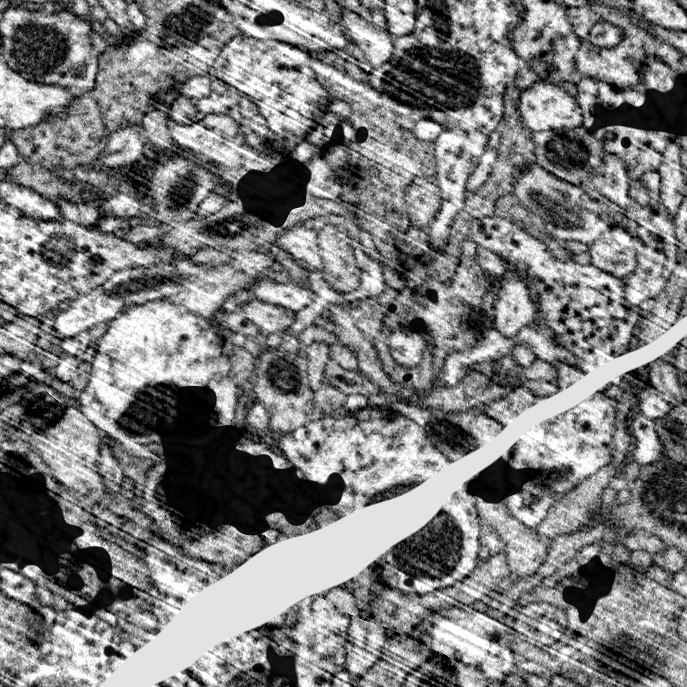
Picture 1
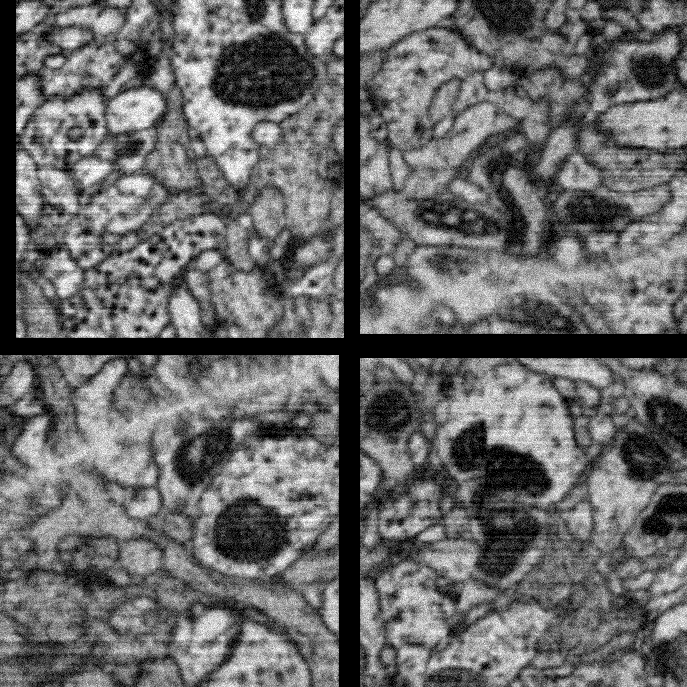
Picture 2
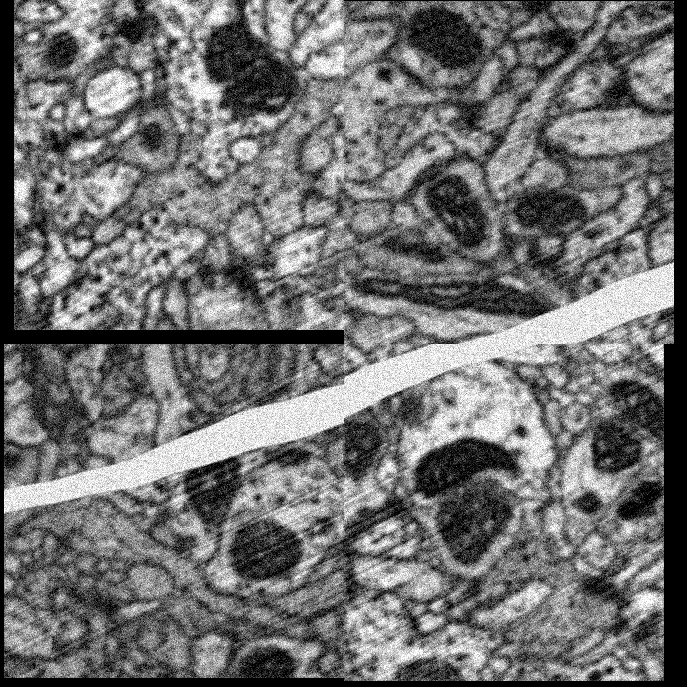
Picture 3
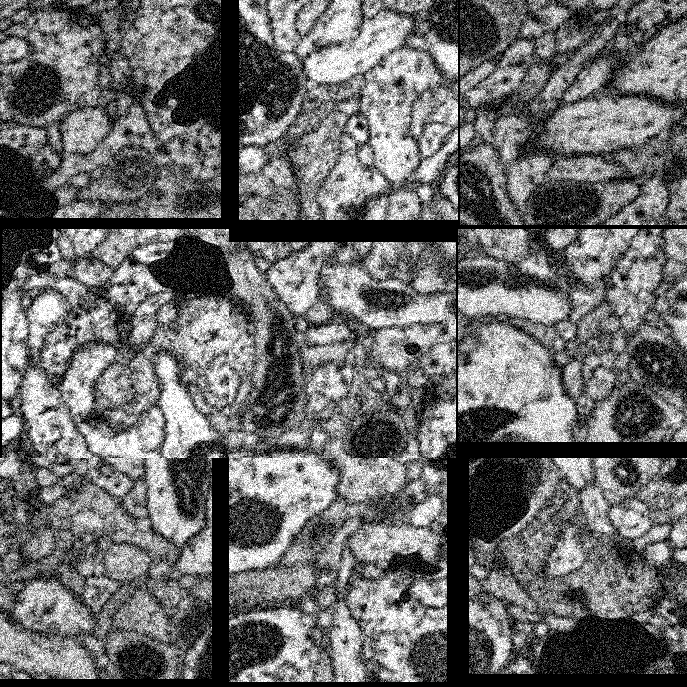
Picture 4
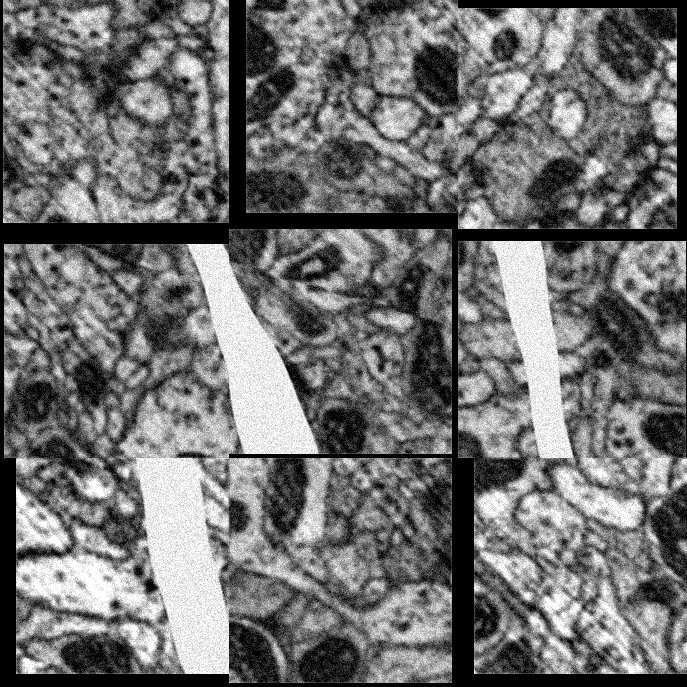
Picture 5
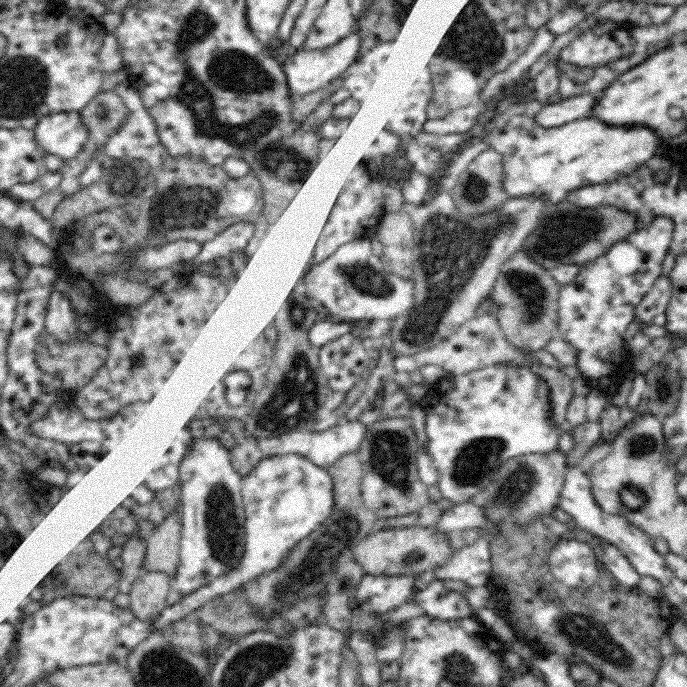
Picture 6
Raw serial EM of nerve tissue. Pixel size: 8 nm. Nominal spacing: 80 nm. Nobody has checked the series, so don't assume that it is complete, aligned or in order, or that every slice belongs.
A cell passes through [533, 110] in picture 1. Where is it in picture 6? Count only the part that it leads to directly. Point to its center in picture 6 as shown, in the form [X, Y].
[63, 135]

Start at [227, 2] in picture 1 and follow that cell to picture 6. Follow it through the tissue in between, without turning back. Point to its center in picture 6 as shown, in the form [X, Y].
[305, 71]

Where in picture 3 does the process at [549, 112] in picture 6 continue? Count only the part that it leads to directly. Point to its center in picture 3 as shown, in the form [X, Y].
[590, 88]

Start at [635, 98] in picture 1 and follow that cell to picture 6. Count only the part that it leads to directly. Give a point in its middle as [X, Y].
[15, 158]

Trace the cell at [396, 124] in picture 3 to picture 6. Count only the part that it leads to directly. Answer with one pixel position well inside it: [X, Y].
[466, 24]

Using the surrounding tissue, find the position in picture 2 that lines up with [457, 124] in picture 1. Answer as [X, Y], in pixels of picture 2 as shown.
[234, 122]

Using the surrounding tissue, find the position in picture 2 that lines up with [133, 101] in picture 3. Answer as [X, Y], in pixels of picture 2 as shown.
[148, 121]

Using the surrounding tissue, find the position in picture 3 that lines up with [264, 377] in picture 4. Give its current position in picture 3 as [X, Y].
[259, 349]

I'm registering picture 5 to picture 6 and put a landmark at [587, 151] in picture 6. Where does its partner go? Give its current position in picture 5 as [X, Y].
[86, 587]

